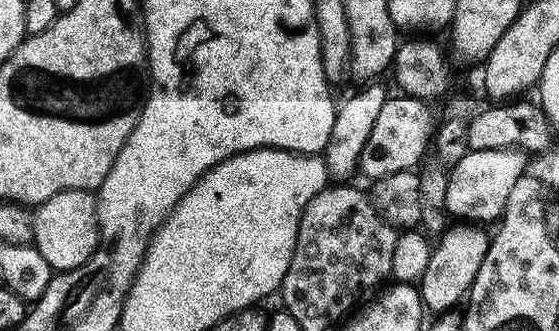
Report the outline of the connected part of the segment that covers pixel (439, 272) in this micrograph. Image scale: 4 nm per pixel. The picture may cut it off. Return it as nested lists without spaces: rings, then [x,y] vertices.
[[[459,222],[448,227],[441,239],[431,250],[431,261],[421,283],[418,285],[423,298],[424,309],[428,313],[451,314],[455,307],[462,305],[470,297],[473,282],[477,282],[477,274],[481,274],[481,266],[485,263],[485,254],[489,254],[492,233],[486,227],[475,222]]]

